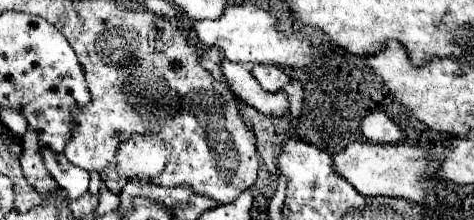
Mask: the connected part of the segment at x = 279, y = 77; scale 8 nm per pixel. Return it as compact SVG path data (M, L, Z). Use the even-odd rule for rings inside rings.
M252 65L252 75L260 83L264 91L282 91L284 85L290 83L286 71L278 69L276 65Z

